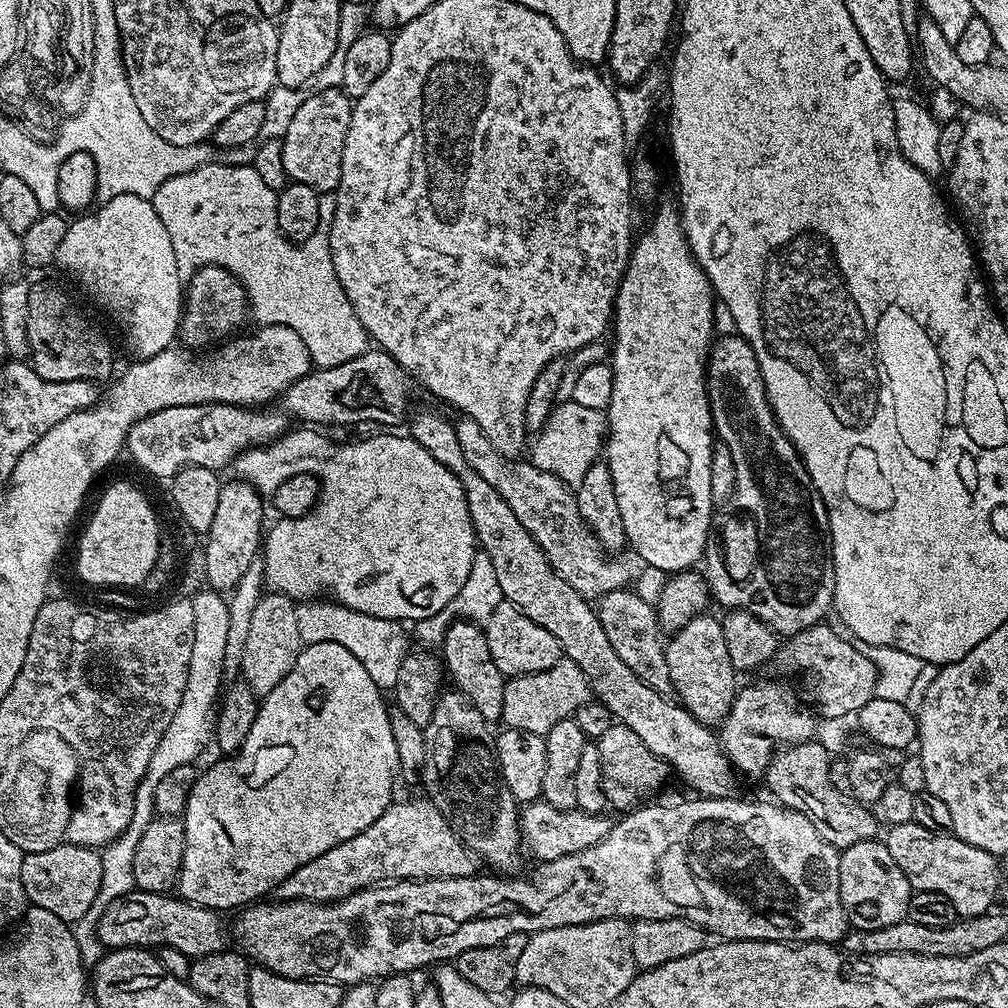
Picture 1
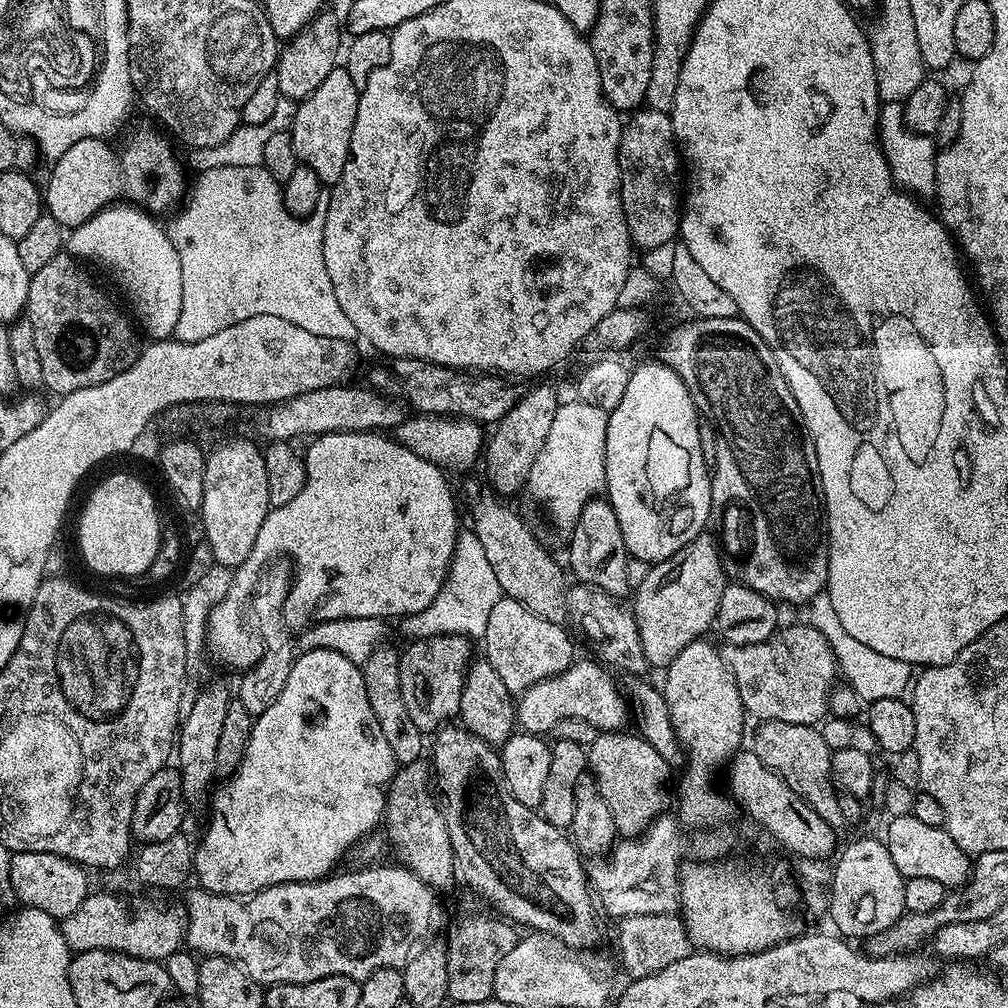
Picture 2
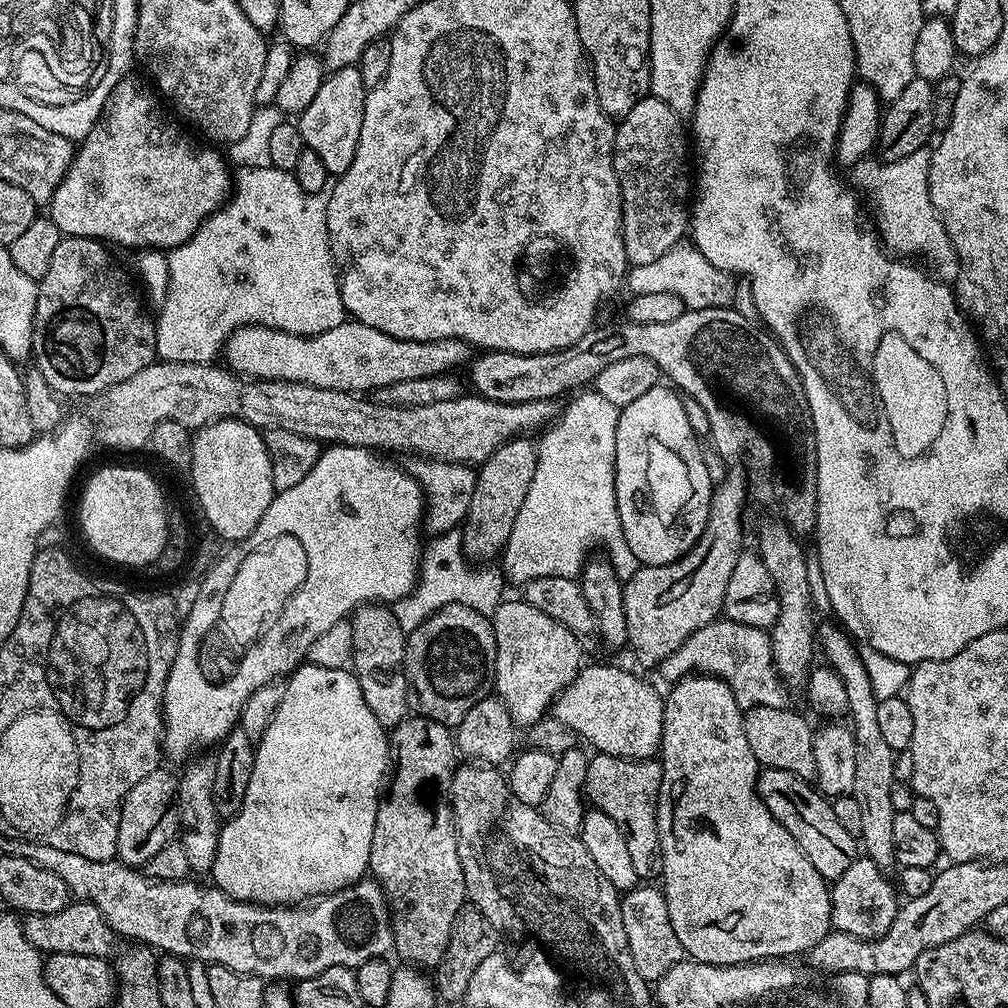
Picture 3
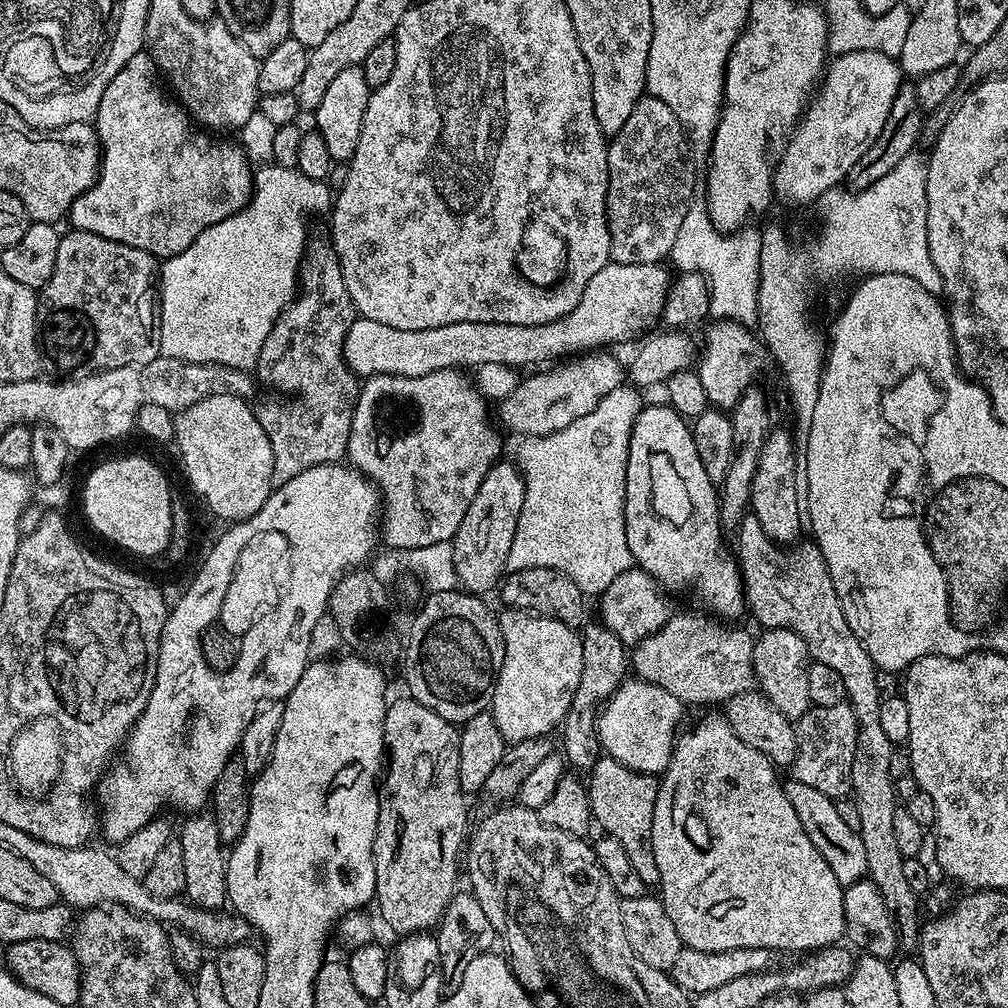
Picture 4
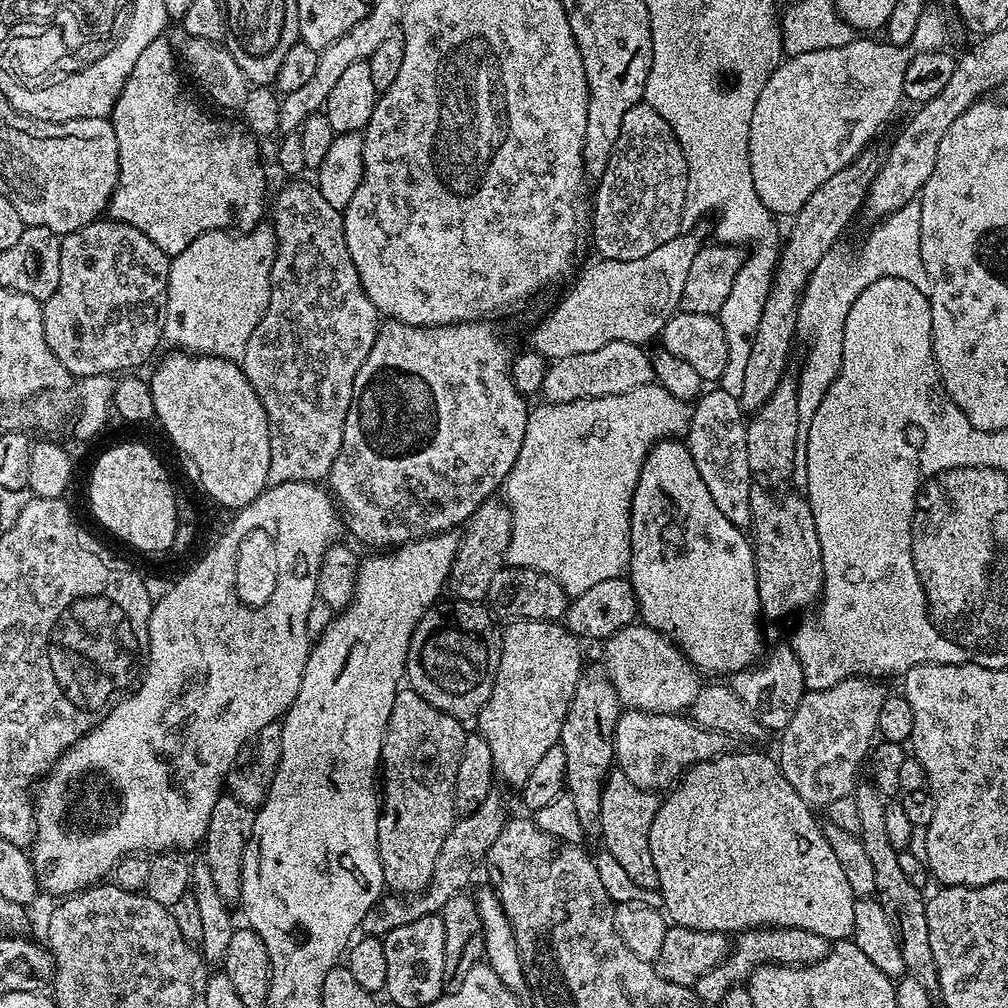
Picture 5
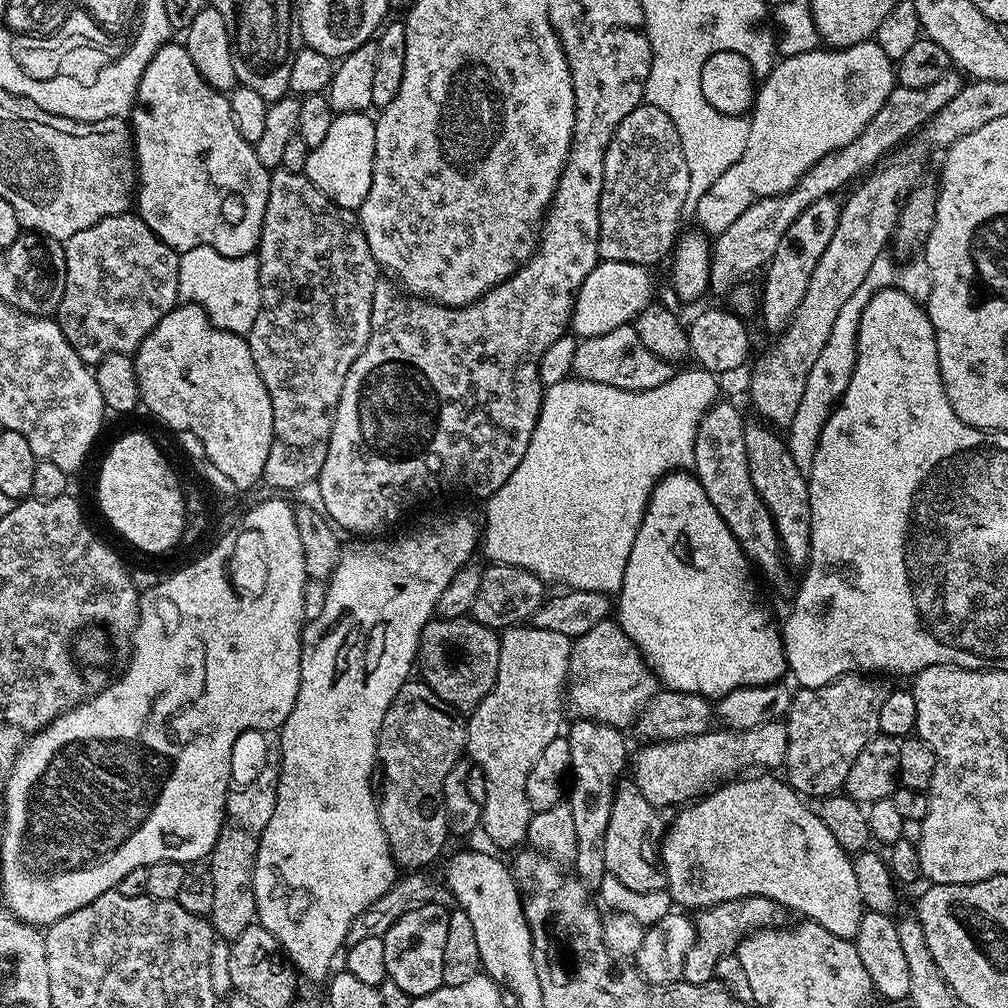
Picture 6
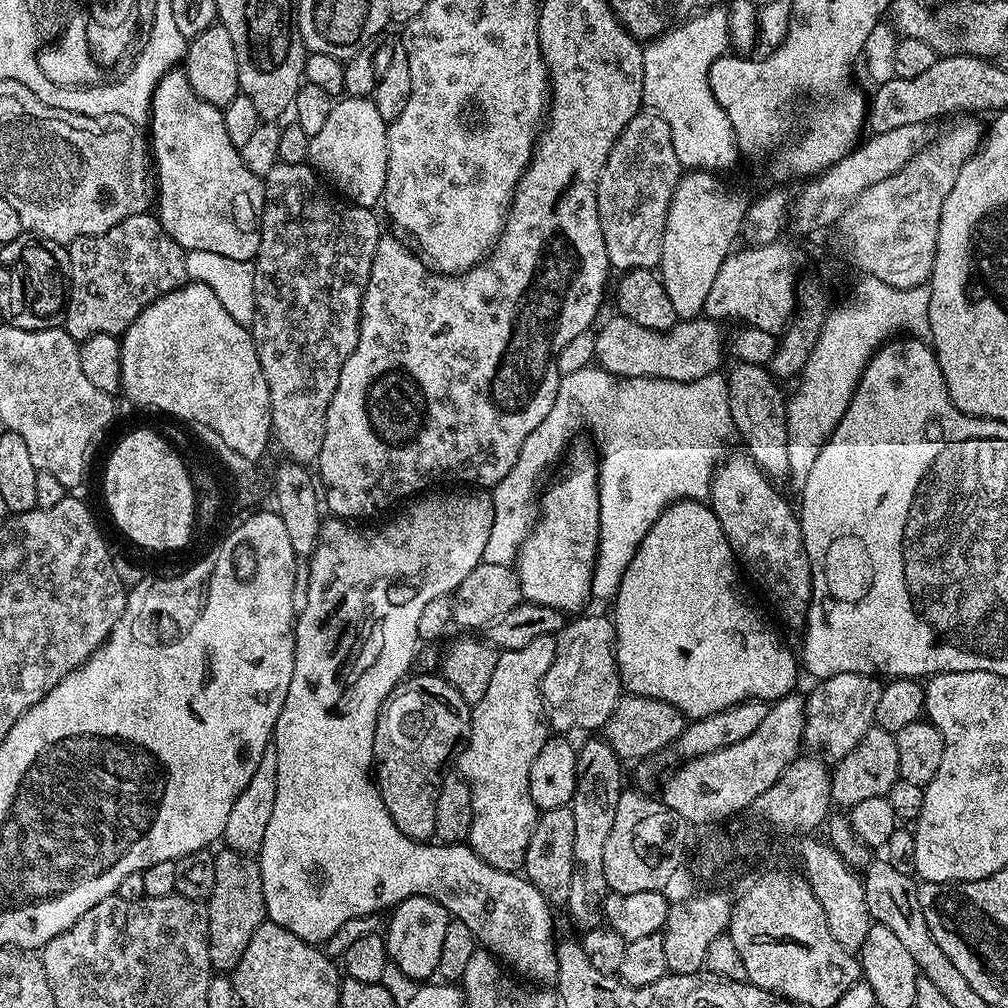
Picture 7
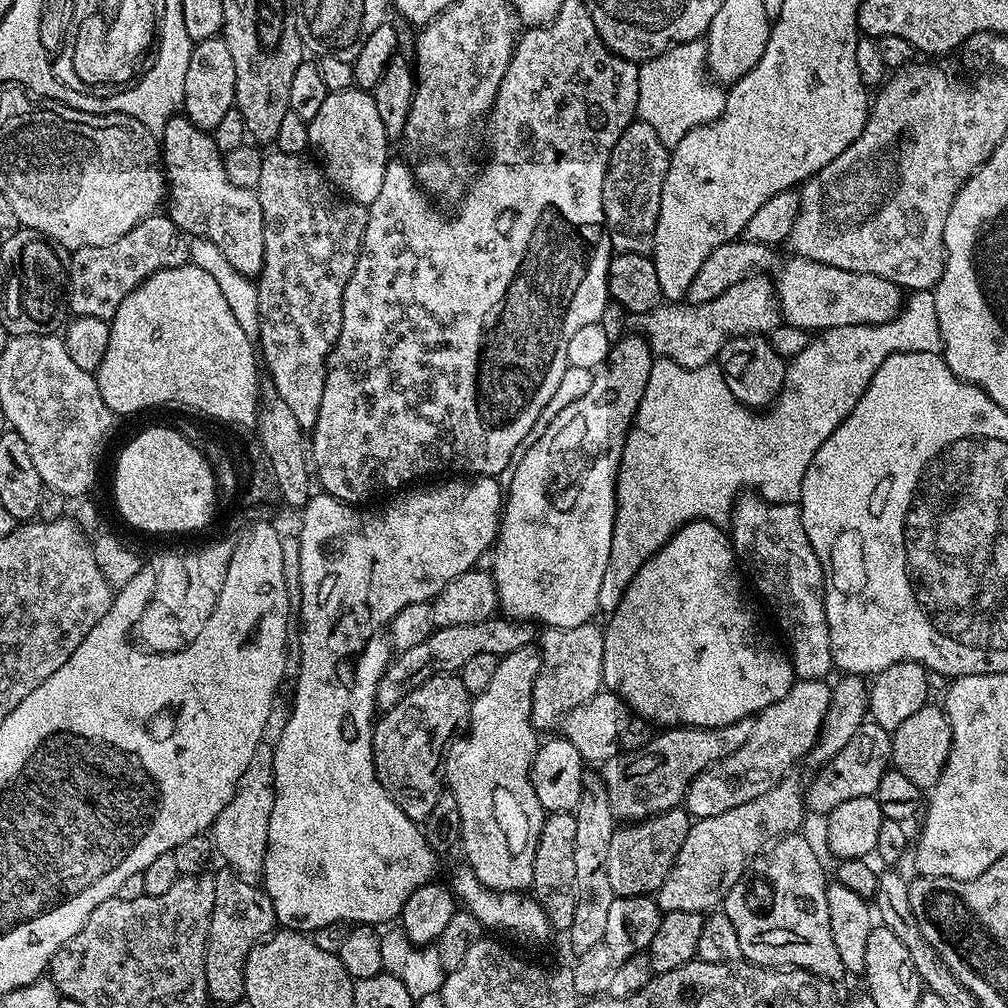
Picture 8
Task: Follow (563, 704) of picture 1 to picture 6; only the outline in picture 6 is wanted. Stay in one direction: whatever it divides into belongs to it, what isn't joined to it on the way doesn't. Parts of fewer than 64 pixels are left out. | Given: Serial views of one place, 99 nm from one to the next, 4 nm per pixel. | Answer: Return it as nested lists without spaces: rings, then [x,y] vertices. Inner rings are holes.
[[[783,719],[771,720],[745,732],[716,731],[709,730],[694,738],[641,743],[641,748],[630,756],[630,778],[642,790],[642,798],[658,809],[675,809],[711,792],[721,782],[739,777],[745,770],[776,770],[784,763],[787,726]]]

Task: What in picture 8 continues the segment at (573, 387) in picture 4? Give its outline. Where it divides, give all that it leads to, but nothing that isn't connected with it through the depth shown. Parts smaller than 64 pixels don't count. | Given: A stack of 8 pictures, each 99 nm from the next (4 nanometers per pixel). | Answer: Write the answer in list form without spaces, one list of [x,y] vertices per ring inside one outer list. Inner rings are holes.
[[[760,278],[739,280],[730,290],[705,304],[687,302],[661,302],[652,312],[645,312],[635,317],[639,335],[648,341],[649,348],[657,357],[666,358],[683,368],[707,368],[719,357],[725,343],[731,337],[769,334],[782,324],[780,305],[776,303],[776,294],[771,283]]]

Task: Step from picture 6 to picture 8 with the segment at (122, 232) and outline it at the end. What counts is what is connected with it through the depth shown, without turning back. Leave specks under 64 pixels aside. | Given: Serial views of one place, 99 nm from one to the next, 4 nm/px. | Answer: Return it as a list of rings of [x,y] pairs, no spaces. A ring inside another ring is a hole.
[[[157,214],[138,222],[134,230],[106,246],[78,248],[71,256],[72,261],[69,259],[66,264],[66,304],[71,315],[111,321],[118,306],[138,287],[142,278],[153,276],[161,268],[185,263],[190,256],[190,244],[172,219]]]

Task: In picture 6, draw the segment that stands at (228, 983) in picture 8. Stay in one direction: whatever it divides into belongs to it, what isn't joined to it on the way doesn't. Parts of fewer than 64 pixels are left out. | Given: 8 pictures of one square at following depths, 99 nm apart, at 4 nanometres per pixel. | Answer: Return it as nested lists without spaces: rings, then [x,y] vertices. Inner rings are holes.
[[[225,826],[214,842],[208,864],[214,884],[214,904],[210,915],[213,933],[219,939],[233,941],[256,920],[256,899],[254,898],[254,862],[258,840],[245,828]]]

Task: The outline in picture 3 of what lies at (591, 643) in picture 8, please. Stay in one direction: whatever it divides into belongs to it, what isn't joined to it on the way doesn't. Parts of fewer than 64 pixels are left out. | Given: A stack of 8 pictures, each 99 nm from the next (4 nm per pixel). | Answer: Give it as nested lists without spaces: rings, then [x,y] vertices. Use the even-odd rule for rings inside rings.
[[[717,618],[694,630],[674,654],[670,654],[658,665],[658,671],[675,682],[693,674],[718,676],[734,694],[738,706],[742,710],[770,706],[783,708],[789,703],[789,689],[781,680],[772,657],[772,638],[763,628],[746,626],[727,618]]]

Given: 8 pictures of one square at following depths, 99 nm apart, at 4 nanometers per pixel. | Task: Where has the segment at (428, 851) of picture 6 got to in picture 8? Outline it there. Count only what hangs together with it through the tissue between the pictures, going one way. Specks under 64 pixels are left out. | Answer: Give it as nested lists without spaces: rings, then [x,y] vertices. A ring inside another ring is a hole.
[[[459,675],[435,676],[410,690],[402,702],[387,709],[372,730],[372,761],[376,777],[406,818],[422,822],[445,791],[444,755],[458,734],[468,731],[473,697]]]

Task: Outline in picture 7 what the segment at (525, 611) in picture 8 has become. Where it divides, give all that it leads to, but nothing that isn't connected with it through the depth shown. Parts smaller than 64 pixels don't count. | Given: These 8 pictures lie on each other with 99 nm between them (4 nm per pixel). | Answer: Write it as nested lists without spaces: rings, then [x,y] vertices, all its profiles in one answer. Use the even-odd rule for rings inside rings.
[[[578,440],[563,457],[565,472],[548,489],[543,489],[538,515],[514,561],[524,600],[529,604],[554,606],[554,610],[565,614],[579,613],[583,609],[580,607],[590,600],[600,545],[598,452],[591,443]]]

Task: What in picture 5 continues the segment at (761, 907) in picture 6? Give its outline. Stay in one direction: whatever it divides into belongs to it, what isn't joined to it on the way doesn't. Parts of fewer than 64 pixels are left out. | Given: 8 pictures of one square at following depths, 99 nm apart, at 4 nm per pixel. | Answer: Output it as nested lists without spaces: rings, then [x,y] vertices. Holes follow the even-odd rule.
[[[749,928],[747,932],[739,933],[737,942],[729,951],[728,957],[716,968],[710,969],[694,985],[696,996],[705,1000],[710,1006],[716,1006],[723,1001],[730,989],[743,985],[752,975],[755,968],[763,964],[782,964],[785,966],[803,966],[824,960],[828,953],[830,942],[822,938],[822,934],[810,934],[797,928]]]

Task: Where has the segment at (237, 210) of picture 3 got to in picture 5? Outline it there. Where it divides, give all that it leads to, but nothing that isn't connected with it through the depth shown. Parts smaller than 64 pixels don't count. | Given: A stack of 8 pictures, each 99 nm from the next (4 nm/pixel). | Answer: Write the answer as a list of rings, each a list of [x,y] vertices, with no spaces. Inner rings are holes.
[[[261,222],[249,232],[235,233],[231,230],[227,232],[203,232],[186,250],[182,250],[177,256],[171,257],[172,265],[168,275],[168,301],[164,311],[164,340],[172,343],[171,347],[176,350],[183,350],[201,356],[217,356],[223,360],[243,361],[246,354],[246,342],[250,342],[250,334],[258,326],[258,322],[264,316],[264,308],[268,304],[268,295],[270,294],[270,270],[274,266],[276,257],[276,234],[267,223]]]

